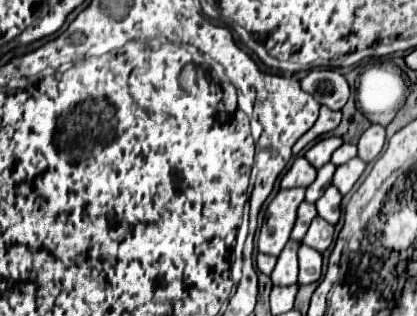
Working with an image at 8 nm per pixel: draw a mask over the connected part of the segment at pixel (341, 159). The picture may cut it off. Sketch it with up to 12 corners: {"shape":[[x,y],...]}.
{"shape":[[342,144],[332,154],[332,164],[346,164],[356,156],[354,144]]}

